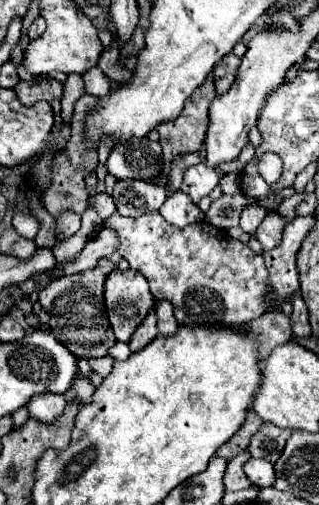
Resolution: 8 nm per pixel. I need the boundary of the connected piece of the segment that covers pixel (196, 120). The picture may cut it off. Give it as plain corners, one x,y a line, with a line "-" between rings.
208,77
206,83
202,83
202,87
198,87
192,93
192,97
186,101
180,117
174,119
174,121
162,123
158,127
160,143
162,143
162,149
164,149
164,171
152,183
156,183
156,185
166,185
168,183
166,177
168,177
168,171
170,171
170,161
176,155
194,153
194,151
202,149
202,143
206,139
206,127
210,123
208,107
210,107
214,97
216,97
214,81
212,81
212,77

